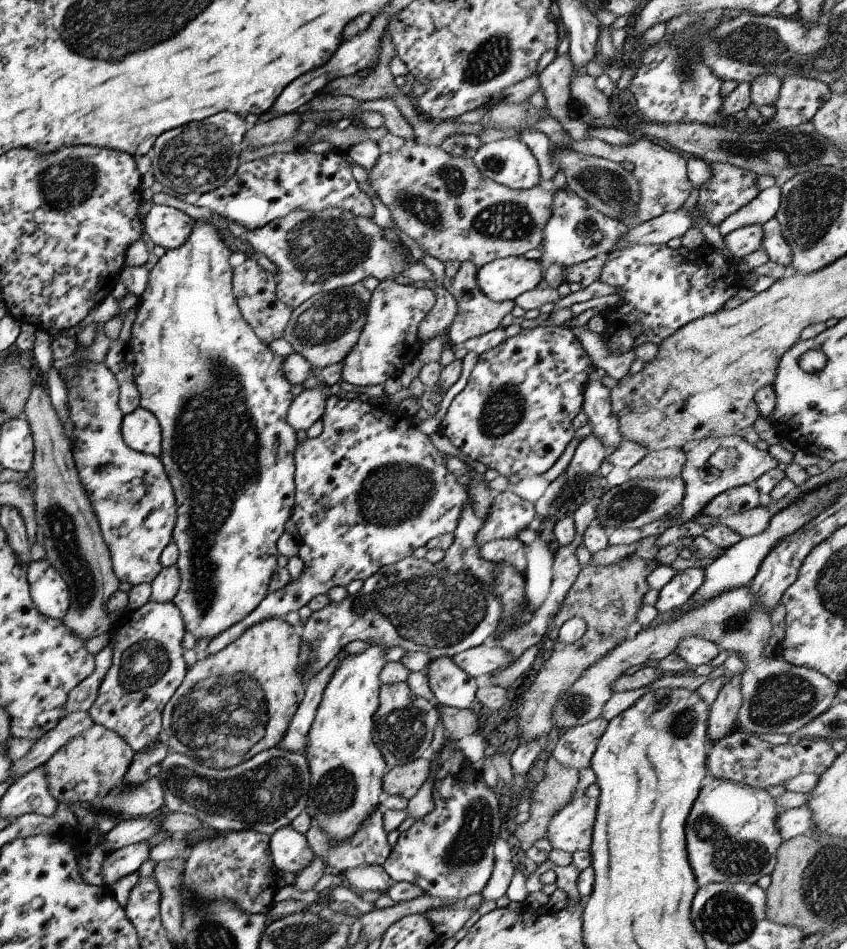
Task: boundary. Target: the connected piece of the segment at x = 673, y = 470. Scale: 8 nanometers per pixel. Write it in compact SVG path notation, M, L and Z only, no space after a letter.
M666 448L650 451L627 471L631 480L651 479L660 481L679 477L685 462L683 449Z

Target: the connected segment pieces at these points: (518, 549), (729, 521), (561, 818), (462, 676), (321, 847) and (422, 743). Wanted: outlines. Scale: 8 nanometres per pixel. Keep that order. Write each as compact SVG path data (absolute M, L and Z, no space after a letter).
M516 537L497 538L482 544L477 549L477 556L492 563L511 564L517 572L524 575L526 566L524 546Z
M759 504L742 513L719 517L716 524L728 526L737 534L740 534L741 537L747 538L764 531L769 519L770 510L766 505Z
M583 795L552 814L545 835L551 848L570 854L589 850L597 803L597 799Z
M448 656L430 660L424 670L433 702L445 707L467 708L480 685L477 679L465 674Z
M381 807L376 808L355 834L341 843L329 841L324 832L321 832L317 827L311 826L304 836L305 840L310 846L312 853L315 856L321 857L323 862L327 864L328 870L333 871L339 876L347 869L359 866L361 862L367 865L379 865L381 867L383 862L387 860L387 855L390 853L390 846L387 845L385 839L387 833L382 827L382 810Z
M405 681L381 686L378 707L373 715L371 738L383 757L387 771L394 766L426 756L437 718L433 702L413 696Z

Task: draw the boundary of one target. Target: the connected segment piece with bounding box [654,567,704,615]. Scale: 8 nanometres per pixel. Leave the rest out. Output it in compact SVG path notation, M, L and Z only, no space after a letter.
M689 567L675 573L671 580L658 590L654 608L657 614L684 605L703 582L704 569Z

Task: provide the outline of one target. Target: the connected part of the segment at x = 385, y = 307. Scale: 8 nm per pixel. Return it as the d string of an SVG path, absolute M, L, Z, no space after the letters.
M393 280L378 283L370 294L364 310L364 323L358 339L343 357L341 380L351 386L377 386L393 376L399 377L403 368L415 358L422 346L417 336L418 324L435 302L432 287L402 286Z

